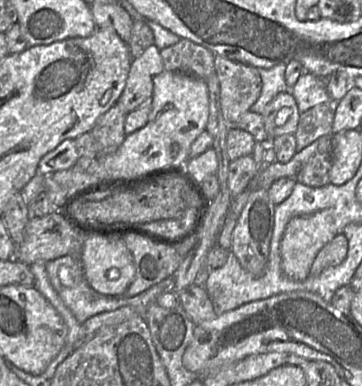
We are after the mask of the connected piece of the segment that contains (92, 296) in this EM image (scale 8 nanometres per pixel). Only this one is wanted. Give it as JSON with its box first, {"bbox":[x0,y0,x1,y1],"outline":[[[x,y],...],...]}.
{"bbox":[45,254,177,323],"outline":[[[73,254],[65,255],[46,262],[45,269],[52,287],[58,293],[63,303],[71,310],[79,323],[83,323],[88,318],[102,312],[113,311],[124,306],[139,305],[147,297],[147,295],[153,295],[163,290],[174,290],[175,275],[177,273],[176,270],[171,276],[154,284],[136,296],[125,297],[122,295],[103,295],[95,291],[89,285],[84,276],[81,259]]]}

